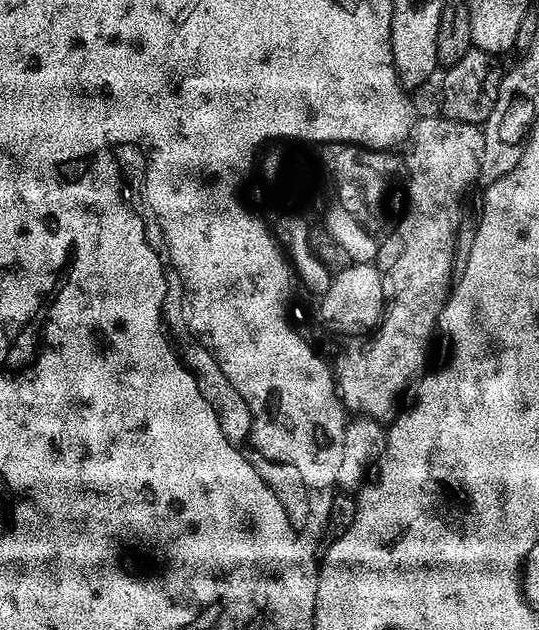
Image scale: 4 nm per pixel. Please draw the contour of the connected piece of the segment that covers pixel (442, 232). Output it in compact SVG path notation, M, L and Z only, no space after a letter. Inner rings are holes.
M445 115L437 116L419 116L404 142L404 173L410 176L410 186L407 184L404 189L404 207L409 209L410 217L405 217L406 229L402 229L402 233L406 233L406 253L402 253L402 261L398 261L398 269L394 269L394 305L385 303L370 350L355 361L350 357L344 358L342 366L336 369L336 388L343 406L358 409L354 411L379 423L389 422L395 416L402 392L410 384L411 388L427 372L426 356L430 353L430 340L434 337L434 329L436 333L439 328L442 308L452 292L452 278L456 273L454 221L462 217L462 196L469 191L470 184L480 177L481 128L463 121L453 121Z

